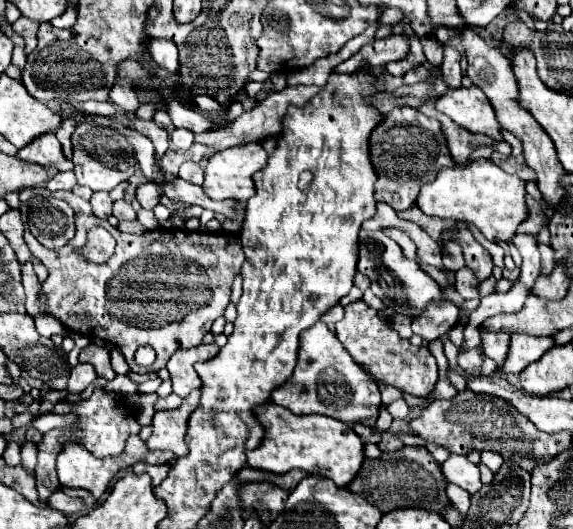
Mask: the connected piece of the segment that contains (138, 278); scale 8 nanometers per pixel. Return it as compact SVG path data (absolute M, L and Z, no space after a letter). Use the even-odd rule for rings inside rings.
M56 191L53 195L69 203L79 225L84 225L84 230L76 233L86 233L87 229L95 226L105 227L115 237L117 247L115 255L107 263L95 265L77 251L76 241L83 241L83 237L75 237L74 242L61 249L47 249L31 235L29 229L25 229L25 243L31 255L49 269L47 281L39 283L33 263L27 261L23 265L21 275L27 293L27 311L37 317L45 309L59 319L65 329L93 335L117 345L133 373L159 371L175 351L201 345L203 335L209 333L213 321L221 317L229 305L233 279L245 261L237 235L191 233L181 229L173 229L173 233L153 229L141 235L129 235L111 227L109 221L95 217L89 201L73 195L72 191ZM39 295L45 295L47 301L37 303ZM109 295L135 295L135 301L113 299ZM141 345L151 345L157 351L157 359L151 367L135 363L135 351Z

